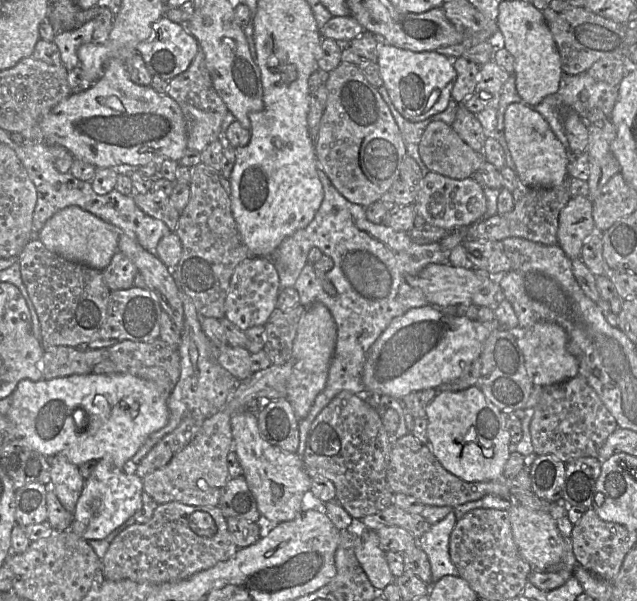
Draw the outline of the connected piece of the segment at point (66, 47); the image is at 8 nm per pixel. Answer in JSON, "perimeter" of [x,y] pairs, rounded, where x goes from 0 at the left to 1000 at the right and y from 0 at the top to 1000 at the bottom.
{"perimeter":[[[144,32],[133,37],[122,47],[118,47],[116,50],[88,53],[83,70],[91,77],[94,83],[97,106],[107,118],[126,110],[121,83],[129,73],[144,68],[144,58],[149,43],[151,33]]]}

